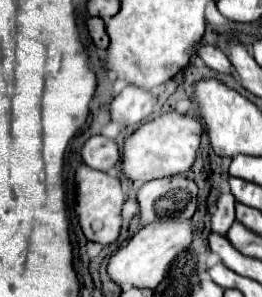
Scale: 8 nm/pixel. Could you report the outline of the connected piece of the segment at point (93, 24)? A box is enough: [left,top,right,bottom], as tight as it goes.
[87,18,109,50]

